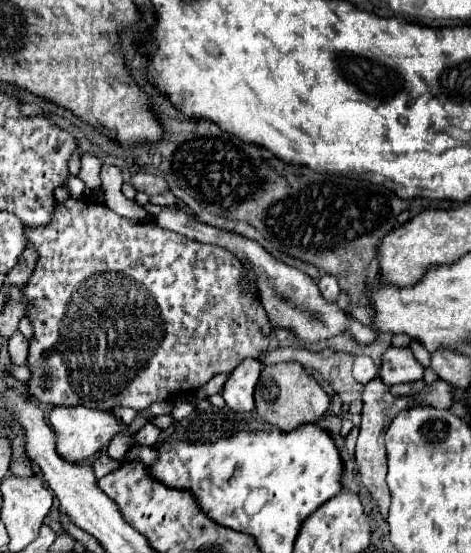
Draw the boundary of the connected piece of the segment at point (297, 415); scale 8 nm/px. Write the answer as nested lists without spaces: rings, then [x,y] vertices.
[[[277,363],[267,365],[255,387],[255,409],[259,417],[281,431],[293,431],[305,423],[317,423],[329,409],[329,395],[325,389],[303,371],[299,363]]]

